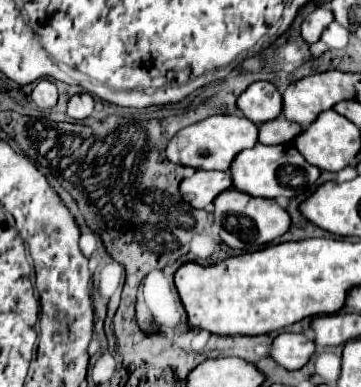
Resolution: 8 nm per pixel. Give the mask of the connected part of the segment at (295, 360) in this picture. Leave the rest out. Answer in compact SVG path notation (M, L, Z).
M292 332L278 334L270 346L270 358L288 370L302 368L314 352L316 346L306 334L292 334Z

